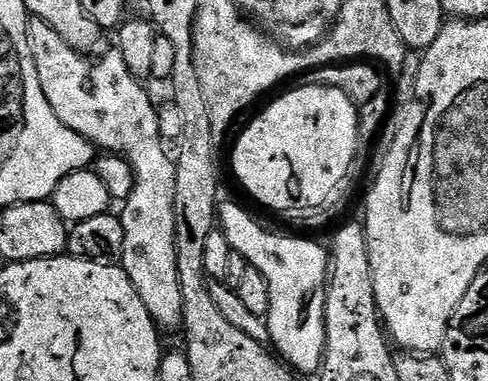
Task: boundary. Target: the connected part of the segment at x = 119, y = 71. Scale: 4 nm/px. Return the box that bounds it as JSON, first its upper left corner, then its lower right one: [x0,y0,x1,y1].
[28,17,184,331]

